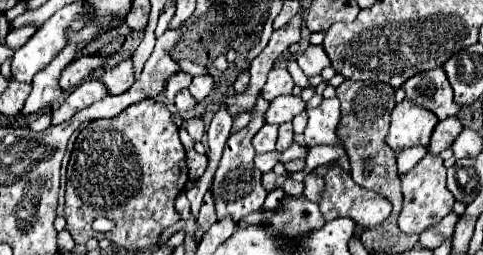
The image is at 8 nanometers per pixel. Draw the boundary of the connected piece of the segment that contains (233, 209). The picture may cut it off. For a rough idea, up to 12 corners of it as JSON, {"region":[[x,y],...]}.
{"region":[[256,99],[252,121],[230,135],[212,181],[218,219],[238,225],[264,209],[252,137],[266,123]]}

